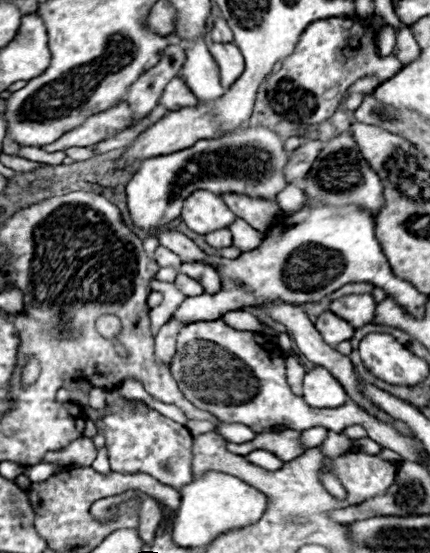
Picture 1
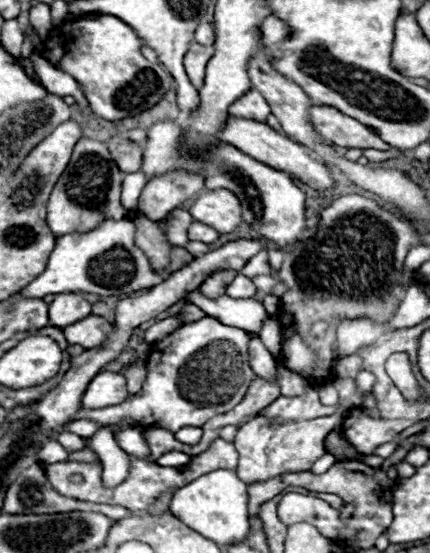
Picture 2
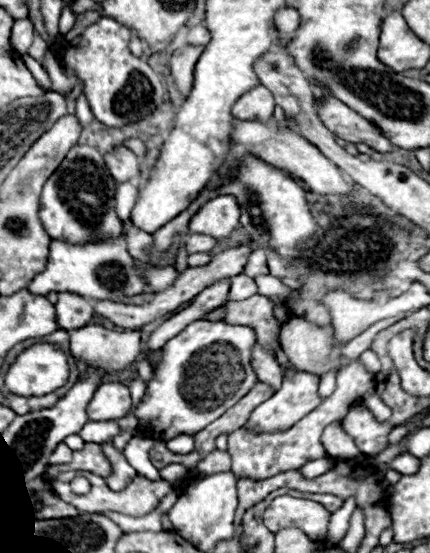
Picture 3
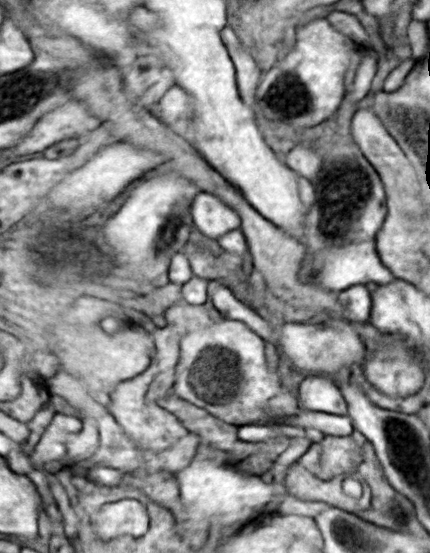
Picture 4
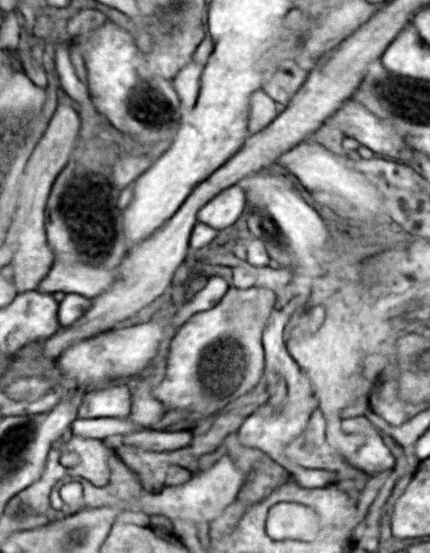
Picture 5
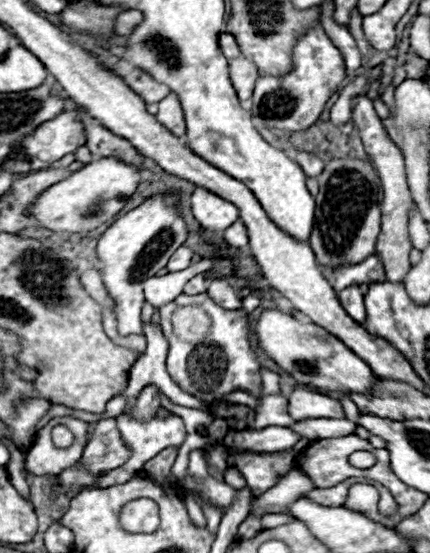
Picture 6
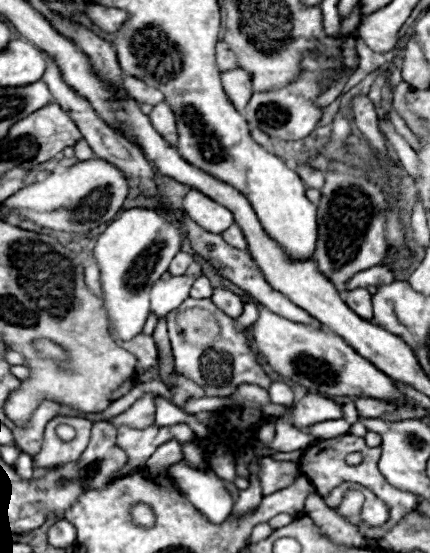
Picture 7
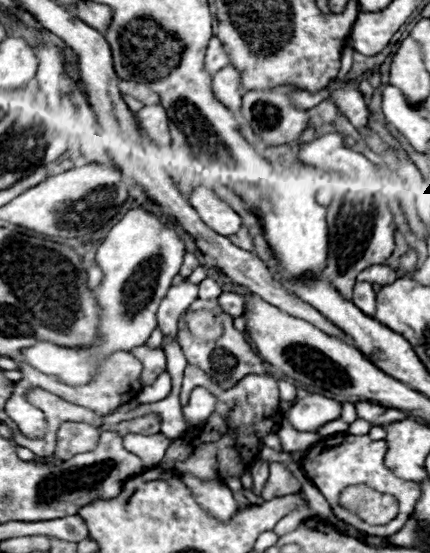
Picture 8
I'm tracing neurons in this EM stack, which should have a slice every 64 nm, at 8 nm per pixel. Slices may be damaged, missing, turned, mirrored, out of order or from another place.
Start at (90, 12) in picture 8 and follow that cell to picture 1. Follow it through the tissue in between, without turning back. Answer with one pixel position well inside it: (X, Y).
(161, 20)

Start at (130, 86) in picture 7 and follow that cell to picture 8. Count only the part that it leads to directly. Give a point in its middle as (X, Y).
(147, 96)

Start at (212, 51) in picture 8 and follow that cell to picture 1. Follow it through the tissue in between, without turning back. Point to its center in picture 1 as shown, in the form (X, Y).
(222, 33)

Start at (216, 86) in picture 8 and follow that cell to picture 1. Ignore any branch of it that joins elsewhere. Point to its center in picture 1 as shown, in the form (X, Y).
(228, 57)

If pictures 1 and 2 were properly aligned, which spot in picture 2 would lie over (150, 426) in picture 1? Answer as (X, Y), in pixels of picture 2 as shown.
(274, 427)

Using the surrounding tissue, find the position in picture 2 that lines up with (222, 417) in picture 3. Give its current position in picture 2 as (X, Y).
(226, 414)

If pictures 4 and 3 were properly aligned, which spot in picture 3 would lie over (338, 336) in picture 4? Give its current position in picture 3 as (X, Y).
(90, 342)

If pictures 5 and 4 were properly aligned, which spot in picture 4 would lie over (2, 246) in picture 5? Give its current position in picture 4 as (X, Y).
(427, 233)

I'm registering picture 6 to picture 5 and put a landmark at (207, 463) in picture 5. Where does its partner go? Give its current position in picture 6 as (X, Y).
(211, 461)

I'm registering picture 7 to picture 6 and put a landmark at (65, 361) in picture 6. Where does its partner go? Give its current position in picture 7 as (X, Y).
(68, 363)

